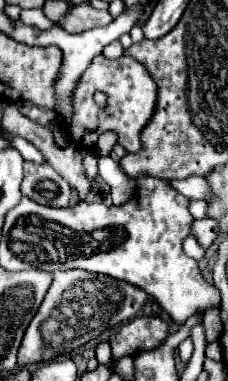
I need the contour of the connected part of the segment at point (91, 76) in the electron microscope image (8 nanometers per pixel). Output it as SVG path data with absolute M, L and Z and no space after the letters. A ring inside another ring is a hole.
M99 54L97 58L93 58L93 62L85 70L85 74L75 84L75 90L71 94L73 112L69 118L63 118L65 132L67 132L69 140L91 150L93 144L97 142L97 136L111 130L117 134L119 146L123 146L127 152L137 152L141 148L139 132L155 110L155 98L157 98L157 86L151 80L151 76L147 74L147 70L137 60L133 60L129 56L109 60L103 54ZM95 90L103 90L109 96L109 104L105 110L99 110L95 106L95 102L93 102Z

